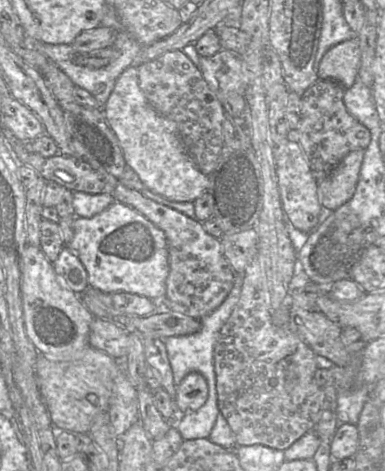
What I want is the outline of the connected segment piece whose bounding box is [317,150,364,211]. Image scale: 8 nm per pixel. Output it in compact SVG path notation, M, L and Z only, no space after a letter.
M364 150L349 152L324 178L318 180L318 193L324 210L336 210L354 195Z

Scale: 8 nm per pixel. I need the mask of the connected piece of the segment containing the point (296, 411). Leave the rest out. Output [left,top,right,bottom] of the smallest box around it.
[213,253,324,451]

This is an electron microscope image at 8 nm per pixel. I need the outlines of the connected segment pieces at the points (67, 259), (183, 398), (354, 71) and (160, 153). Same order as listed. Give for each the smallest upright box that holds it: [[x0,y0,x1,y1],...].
[[52,246,89,295],[176,372,208,413],[318,36,360,89],[103,65,209,202]]

